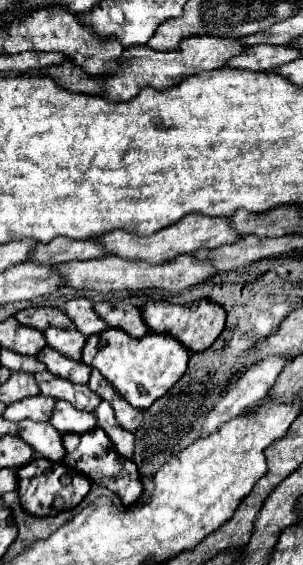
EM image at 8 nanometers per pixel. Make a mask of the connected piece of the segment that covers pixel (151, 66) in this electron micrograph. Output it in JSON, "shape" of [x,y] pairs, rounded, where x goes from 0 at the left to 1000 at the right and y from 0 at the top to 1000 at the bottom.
{"shape":[[[624,64],[597,71],[591,88],[564,88],[564,92],[525,92],[492,81],[432,81],[432,85],[413,85],[406,92],[413,110],[399,127],[353,138],[340,170],[360,177],[432,177],[472,156],[558,159],[597,149],[597,142],[644,135],[644,127],[716,124],[743,117],[756,103],[795,96],[802,88],[809,81],[789,74],[789,67],[716,67],[716,64]]]}

